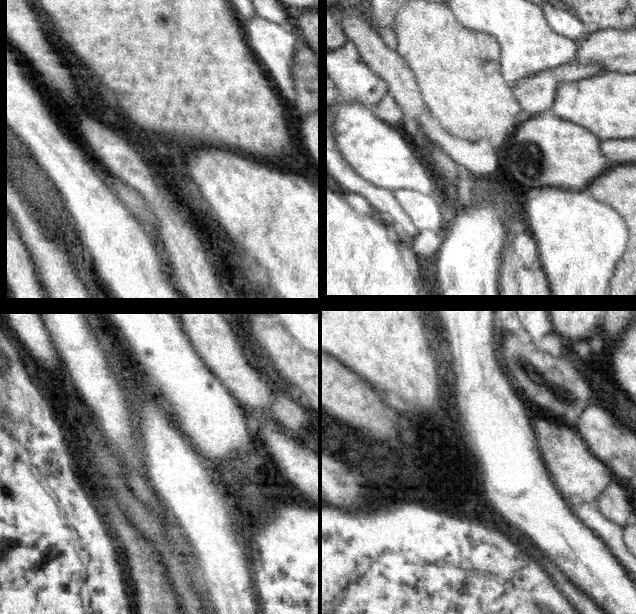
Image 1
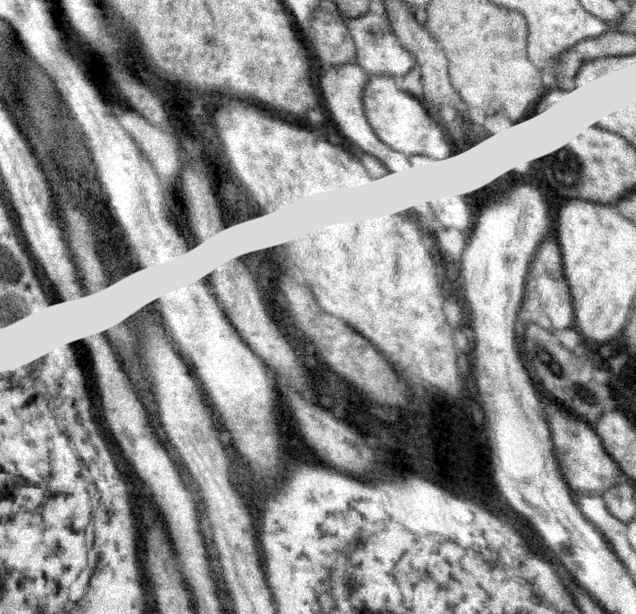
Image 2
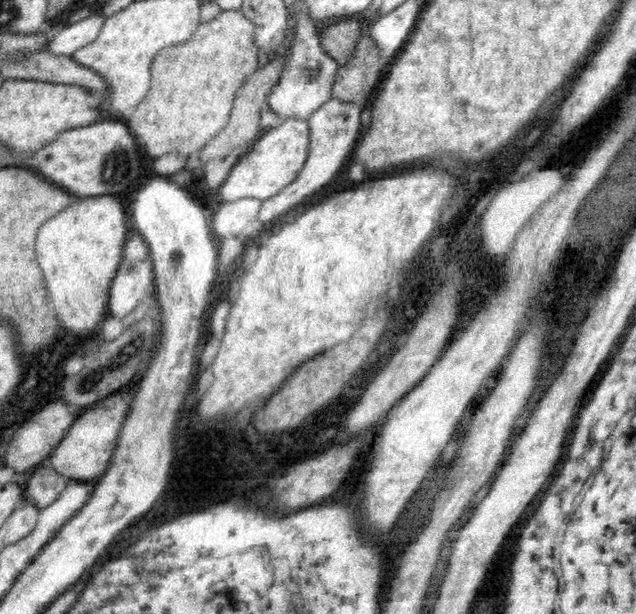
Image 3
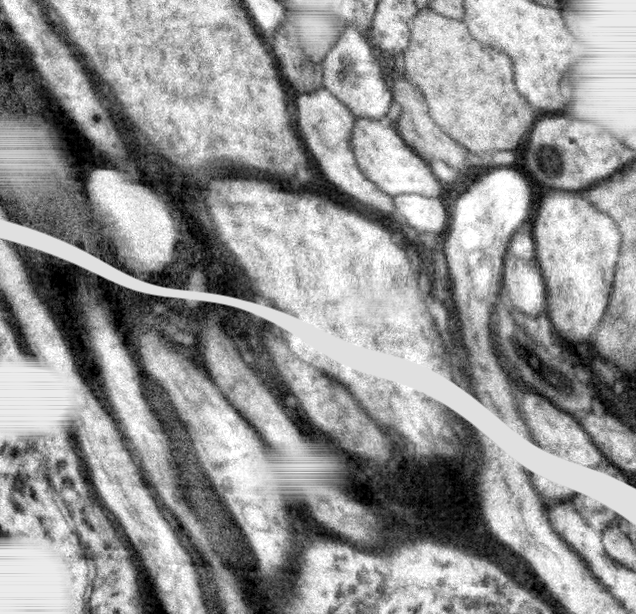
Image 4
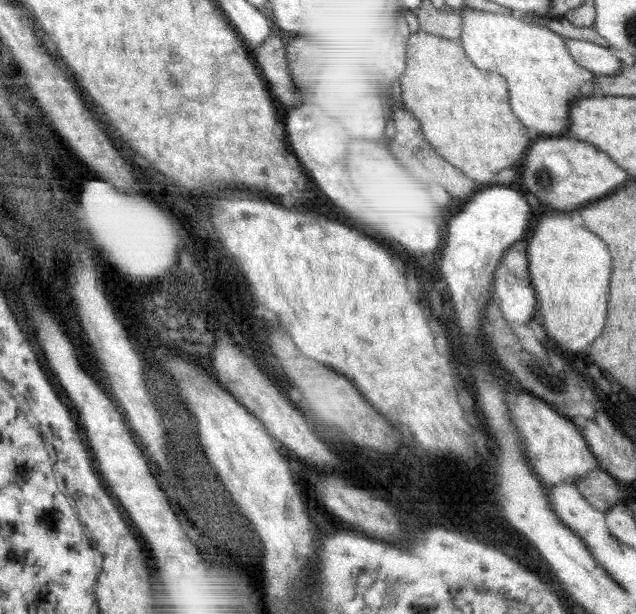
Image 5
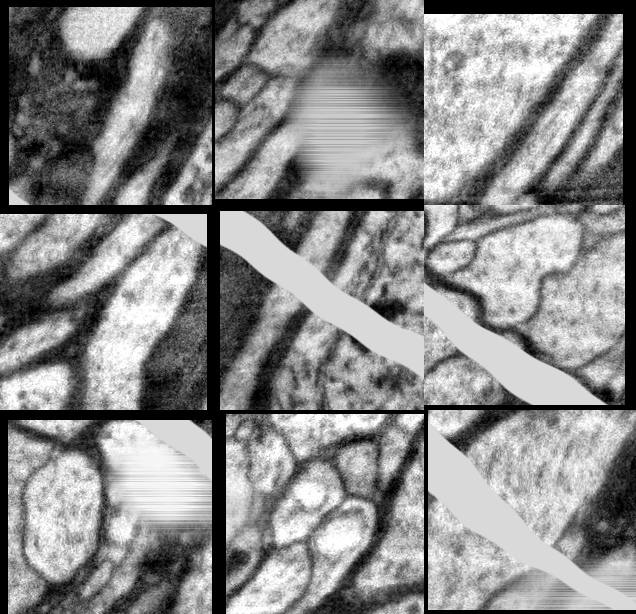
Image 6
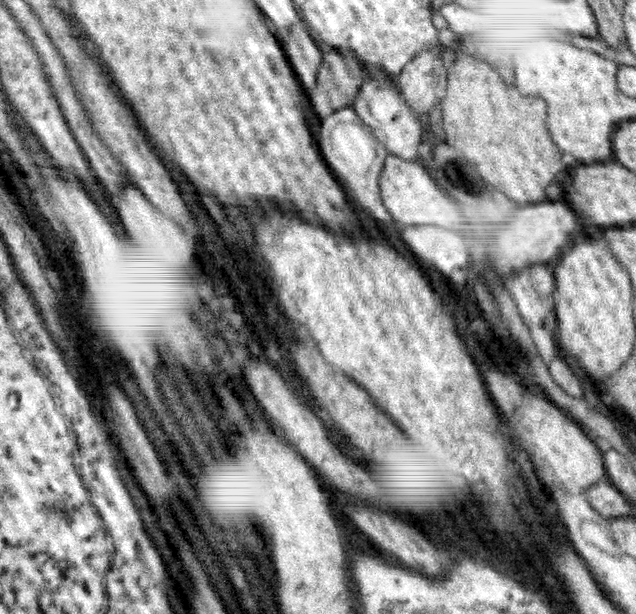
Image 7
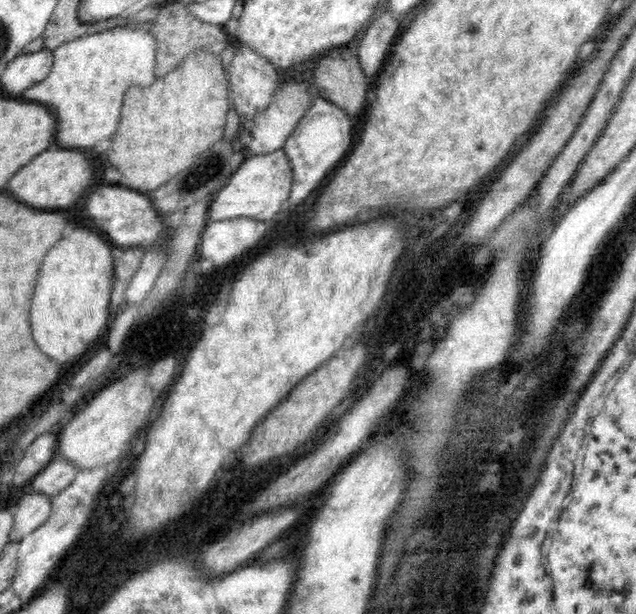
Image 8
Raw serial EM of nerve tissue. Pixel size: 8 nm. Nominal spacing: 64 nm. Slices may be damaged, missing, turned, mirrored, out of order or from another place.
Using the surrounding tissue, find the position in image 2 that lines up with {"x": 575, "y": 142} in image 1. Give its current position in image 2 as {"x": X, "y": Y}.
{"x": 607, "y": 149}

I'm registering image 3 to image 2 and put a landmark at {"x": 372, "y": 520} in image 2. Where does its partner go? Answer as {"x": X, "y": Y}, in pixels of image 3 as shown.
{"x": 280, "y": 545}

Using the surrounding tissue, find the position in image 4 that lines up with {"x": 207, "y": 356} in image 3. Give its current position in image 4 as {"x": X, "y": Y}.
{"x": 447, "y": 356}

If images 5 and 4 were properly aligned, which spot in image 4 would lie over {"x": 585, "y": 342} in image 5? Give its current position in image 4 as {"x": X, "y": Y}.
{"x": 588, "y": 335}

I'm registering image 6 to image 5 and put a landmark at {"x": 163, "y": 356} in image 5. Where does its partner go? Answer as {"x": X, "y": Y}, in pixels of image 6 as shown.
{"x": 70, "y": 139}

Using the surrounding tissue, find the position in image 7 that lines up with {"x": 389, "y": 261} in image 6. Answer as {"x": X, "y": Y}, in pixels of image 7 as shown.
{"x": 64, "y": 460}

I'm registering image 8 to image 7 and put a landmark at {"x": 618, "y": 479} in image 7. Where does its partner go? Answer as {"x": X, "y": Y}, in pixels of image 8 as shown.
{"x": 41, "y": 460}

